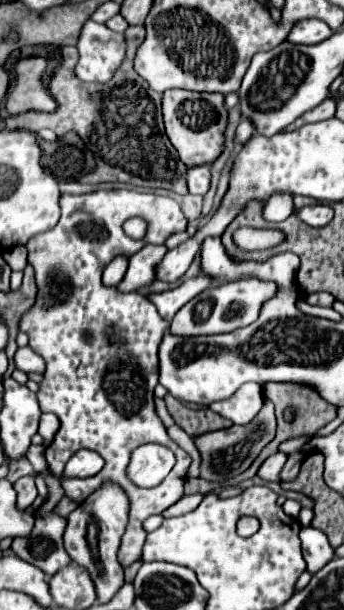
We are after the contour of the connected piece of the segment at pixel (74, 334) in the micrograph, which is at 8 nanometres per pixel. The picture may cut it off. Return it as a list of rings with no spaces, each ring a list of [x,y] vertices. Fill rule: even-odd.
[[[94,191],[86,195],[62,195],[60,197],[62,215],[56,227],[52,227],[46,233],[34,235],[28,243],[28,263],[34,267],[36,273],[36,301],[34,305],[20,317],[18,331],[26,333],[30,339],[30,347],[44,357],[48,369],[44,373],[44,381],[40,383],[38,391],[38,403],[42,411],[56,413],[60,419],[60,429],[56,433],[56,439],[46,447],[46,461],[52,475],[56,475],[62,481],[64,495],[70,497],[76,503],[82,503],[84,497],[88,497],[92,491],[102,487],[106,479],[114,479],[118,485],[122,485],[128,491],[130,497],[130,527],[126,529],[122,537],[122,545],[118,551],[118,561],[126,569],[132,563],[142,559],[142,547],[146,543],[146,531],[142,523],[154,515],[162,513],[170,505],[174,505],[184,495],[184,479],[190,467],[190,457],[176,441],[172,441],[166,433],[166,427],[162,425],[160,417],[154,411],[154,387],[158,385],[158,347],[162,343],[164,333],[168,331],[166,321],[158,315],[154,303],[138,293],[120,293],[118,289],[108,289],[102,285],[102,271],[114,257],[132,257],[138,253],[146,243],[162,245],[168,235],[172,235],[178,229],[186,229],[188,219],[180,211],[180,205],[162,195],[150,195],[150,193],[136,193],[136,191]],[[128,217],[142,217],[148,223],[146,239],[134,241],[122,231],[122,223]],[[142,443],[160,443],[170,447],[176,455],[176,465],[168,476],[152,489],[142,489],[134,485],[126,477],[126,465],[130,463],[132,451]],[[80,449],[96,451],[104,459],[104,467],[100,473],[88,477],[88,479],[64,479],[64,465],[66,461]]]

